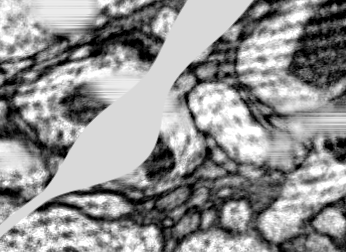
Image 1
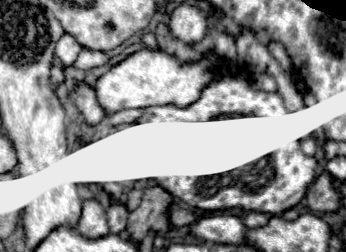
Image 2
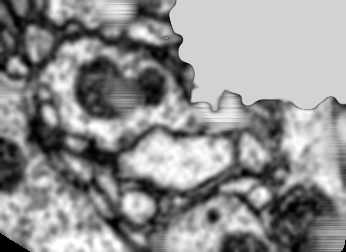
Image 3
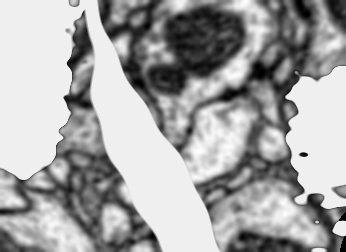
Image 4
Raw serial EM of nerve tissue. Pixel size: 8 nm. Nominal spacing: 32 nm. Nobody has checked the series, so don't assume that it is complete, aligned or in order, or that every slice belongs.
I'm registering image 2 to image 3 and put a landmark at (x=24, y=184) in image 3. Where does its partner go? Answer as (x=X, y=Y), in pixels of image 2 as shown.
(x=300, y=15)

